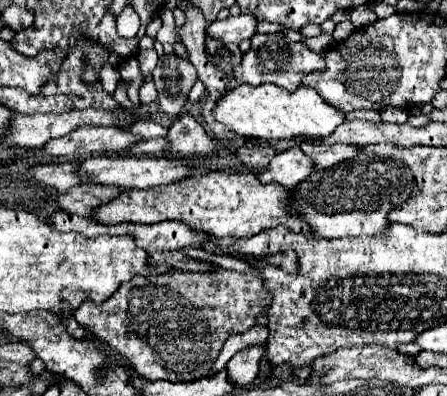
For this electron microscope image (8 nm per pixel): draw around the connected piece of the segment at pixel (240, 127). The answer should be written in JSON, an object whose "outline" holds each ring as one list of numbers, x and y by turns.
{"outline":[[240,84,228,90,214,106,214,118,246,138,290,138,290,136,328,136,336,126,344,122,344,114,326,104,320,94,308,86,300,86,296,92,284,92,274,84,248,86]]}

